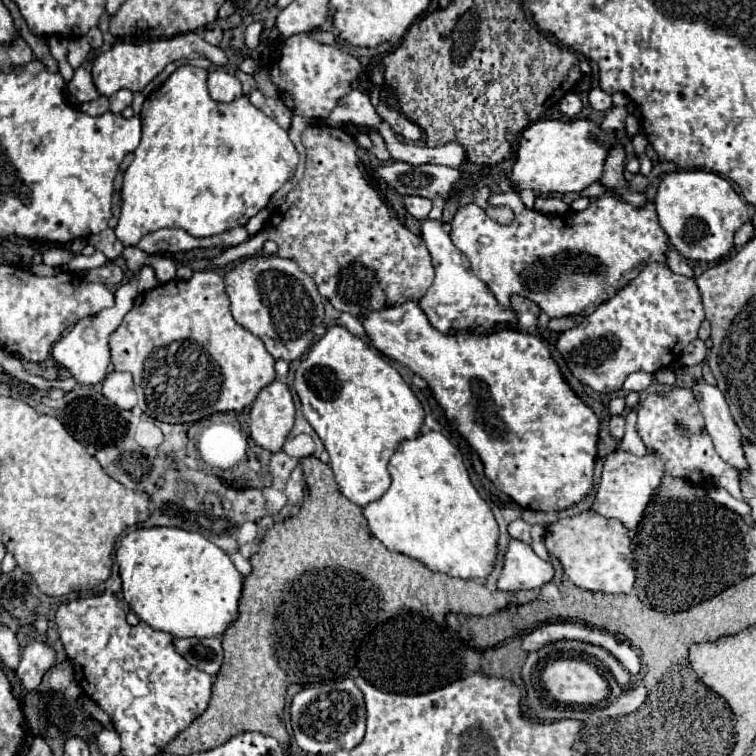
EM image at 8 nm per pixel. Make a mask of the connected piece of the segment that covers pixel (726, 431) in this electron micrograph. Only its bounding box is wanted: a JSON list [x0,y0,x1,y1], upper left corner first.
[693,380,747,470]

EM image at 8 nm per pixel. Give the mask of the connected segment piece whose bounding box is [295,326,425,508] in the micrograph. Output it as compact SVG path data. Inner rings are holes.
M331 326L325 336L311 346L307 358L301 360L295 372L295 390L301 398L303 416L309 420L331 456L329 466L335 472L339 490L361 508L379 500L391 484L387 472L389 458L403 440L411 440L421 434L425 418L421 402L403 380L403 376L385 360L381 352L371 348L363 338L353 336L343 326Z

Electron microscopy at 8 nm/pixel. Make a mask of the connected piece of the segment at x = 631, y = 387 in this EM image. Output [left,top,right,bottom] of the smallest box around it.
[623,372,653,392]

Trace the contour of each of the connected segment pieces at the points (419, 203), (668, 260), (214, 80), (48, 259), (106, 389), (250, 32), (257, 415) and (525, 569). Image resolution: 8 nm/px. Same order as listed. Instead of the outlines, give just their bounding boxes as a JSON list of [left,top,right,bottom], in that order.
[[403,196,431,220],[665,246,693,278],[207,68,243,102],[43,248,73,268],[103,372,137,410],[245,22,263,52],[249,380,295,452],[497,540,553,592]]

